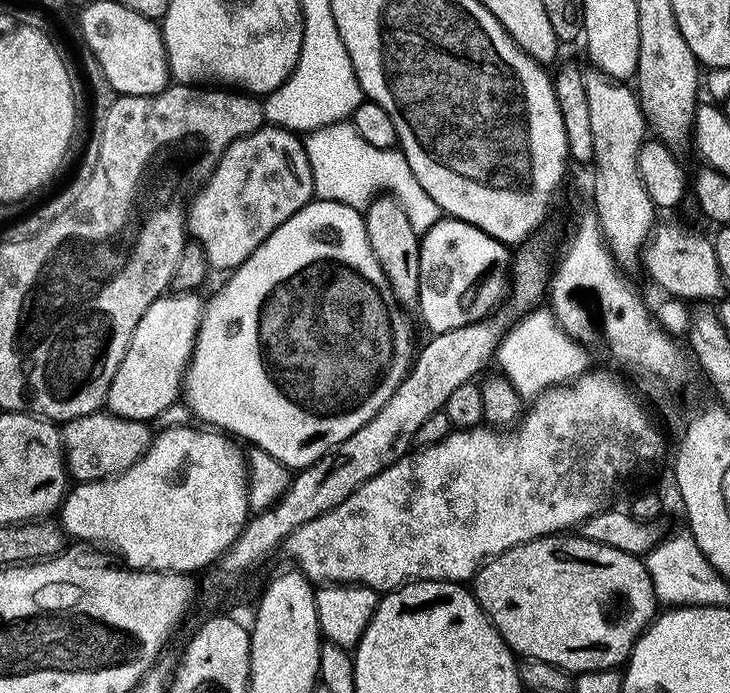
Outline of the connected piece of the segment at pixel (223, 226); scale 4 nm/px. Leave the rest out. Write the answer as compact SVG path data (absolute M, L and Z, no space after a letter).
M265 126L234 141L222 154L212 177L187 205L186 232L202 246L209 269L234 270L313 196L305 141L287 128Z

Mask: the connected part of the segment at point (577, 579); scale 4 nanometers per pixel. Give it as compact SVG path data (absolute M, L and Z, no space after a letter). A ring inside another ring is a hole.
M583 534L543 536L498 554L493 560L488 560L478 569L470 581L470 591L490 618L490 622L498 630L498 634L502 634L502 638L517 657L550 662L569 674L593 672L599 668L619 669L632 655L632 647L636 645L638 637L648 629L649 624L658 615L658 601L654 594L654 582L648 573L647 563L634 554L626 554L626 550L614 550L614 546L602 546L602 542L590 542Z

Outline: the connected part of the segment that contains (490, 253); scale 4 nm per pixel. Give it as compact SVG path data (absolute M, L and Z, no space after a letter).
M441 218L420 241L418 313L433 333L486 320L505 303L510 288L510 253L500 240L465 220Z

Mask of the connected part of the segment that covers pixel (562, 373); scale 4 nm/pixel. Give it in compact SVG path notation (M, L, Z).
M536 306L521 316L508 329L495 351L495 363L500 363L502 376L523 398L535 398L548 388L570 384L589 371L589 349L579 344L556 320L551 307Z

